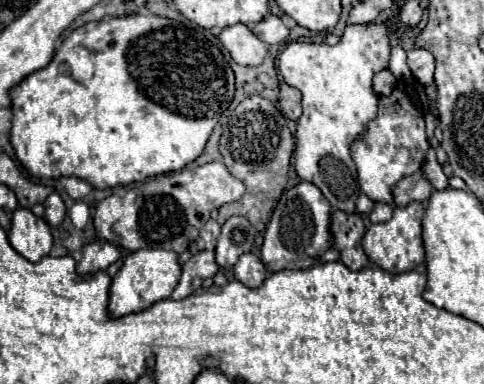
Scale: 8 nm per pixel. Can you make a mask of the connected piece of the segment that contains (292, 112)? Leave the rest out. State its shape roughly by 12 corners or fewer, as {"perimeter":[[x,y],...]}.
{"perimeter":[[282,82],[278,102],[290,120],[302,114],[300,90]]}

